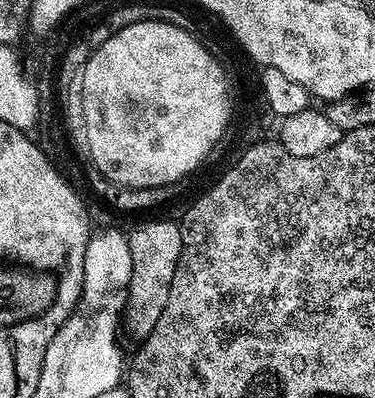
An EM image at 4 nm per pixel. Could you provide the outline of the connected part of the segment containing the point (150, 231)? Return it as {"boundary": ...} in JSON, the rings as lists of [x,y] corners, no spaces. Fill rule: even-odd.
{"boundary":[[[155,219],[152,223],[143,223],[135,232],[130,232],[131,252],[133,253],[133,273],[131,287],[127,291],[126,322],[131,323],[131,331],[139,337],[146,337],[157,325],[161,317],[161,309],[165,309],[165,301],[169,301],[169,289],[173,285],[173,273],[179,264],[183,248],[183,233],[178,222],[170,223],[167,219]]]}

